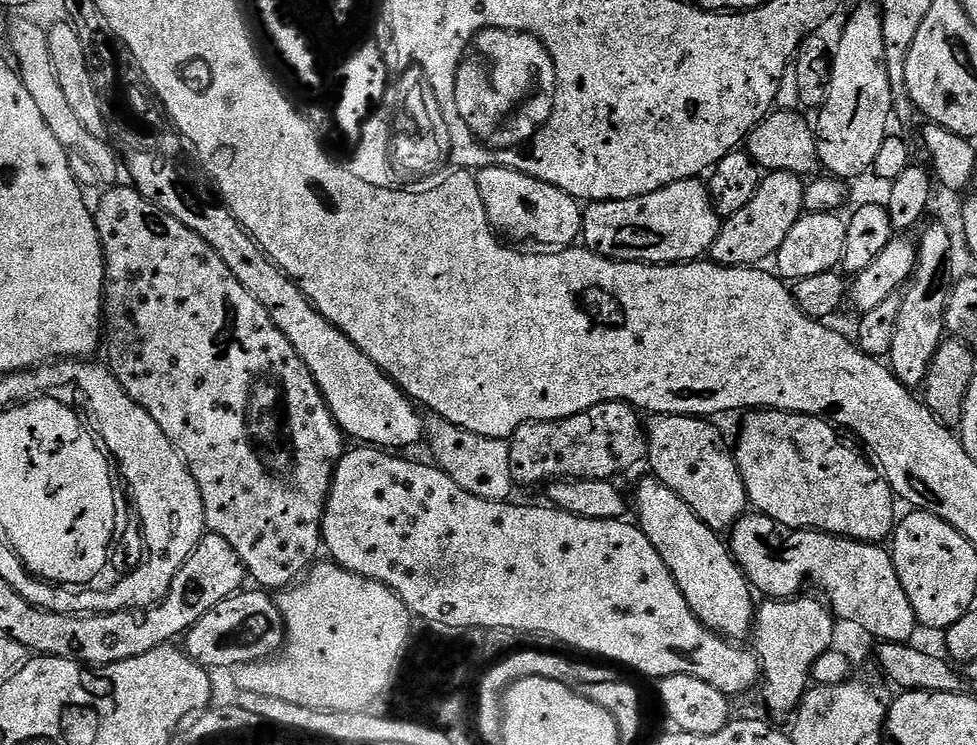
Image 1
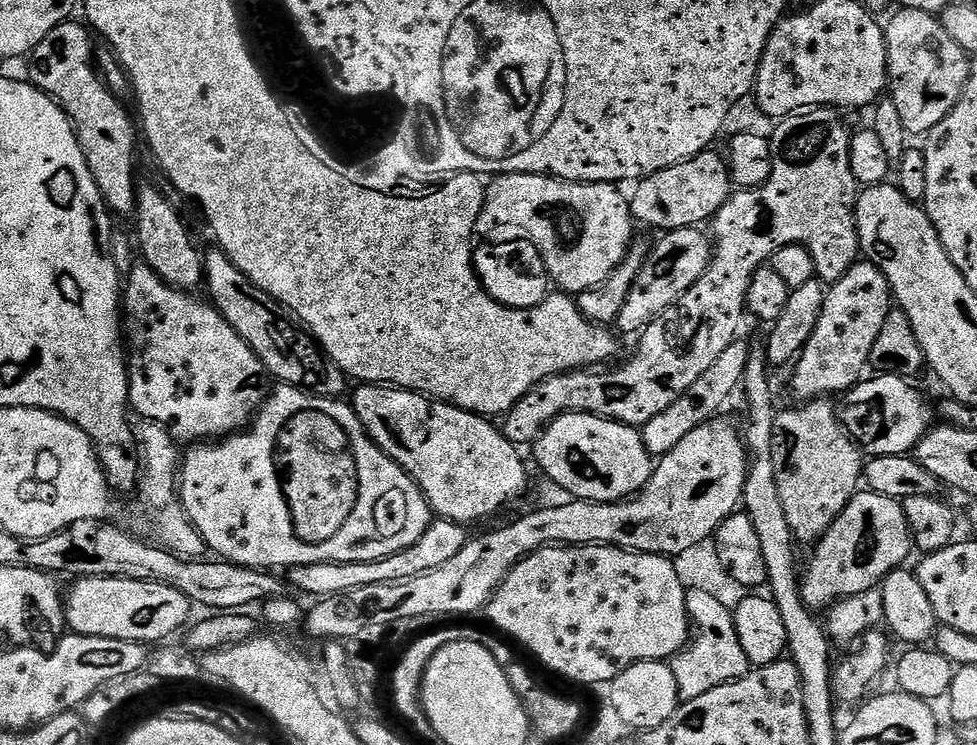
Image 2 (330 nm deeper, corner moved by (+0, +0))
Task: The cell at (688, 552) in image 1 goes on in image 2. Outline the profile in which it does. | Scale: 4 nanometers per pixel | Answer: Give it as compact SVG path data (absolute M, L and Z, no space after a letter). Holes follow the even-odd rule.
M581 412L558 417L536 441L534 451L537 466L569 497L603 504L616 504L641 492L654 467L639 427Z

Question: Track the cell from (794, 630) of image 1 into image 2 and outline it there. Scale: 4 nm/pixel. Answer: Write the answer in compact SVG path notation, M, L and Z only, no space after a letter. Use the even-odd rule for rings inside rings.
M871 490L857 491L811 552L812 557L805 568L803 565L799 577L800 593L809 608L827 610L837 600L879 588L895 568L909 563L908 555L914 552L903 503Z

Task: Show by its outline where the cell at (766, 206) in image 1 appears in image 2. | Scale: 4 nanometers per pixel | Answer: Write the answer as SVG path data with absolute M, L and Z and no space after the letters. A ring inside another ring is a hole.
M699 227L679 228L659 238L656 249L649 251L638 278L634 278L634 286L630 286L630 294L626 294L626 306L622 306L622 314L616 319L615 327L624 332L643 332L667 308L674 307L712 263L713 241L709 233Z

